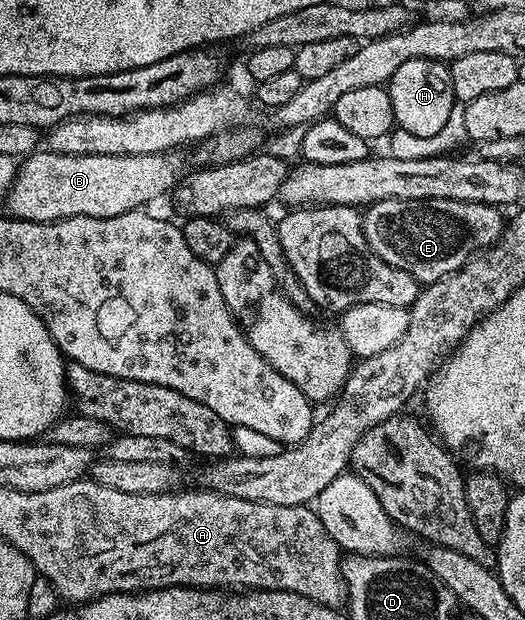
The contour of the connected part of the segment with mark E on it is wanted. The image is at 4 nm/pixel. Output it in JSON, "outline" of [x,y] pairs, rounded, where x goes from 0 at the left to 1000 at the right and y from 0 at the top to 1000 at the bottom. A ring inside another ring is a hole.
{"outline":[[[851,319],[768,324],[739,321],[709,327],[690,345],[693,381],[730,421],[781,440],[811,460],[867,440],[903,408],[939,397],[966,365],[945,332],[912,326],[859,324]]]}

